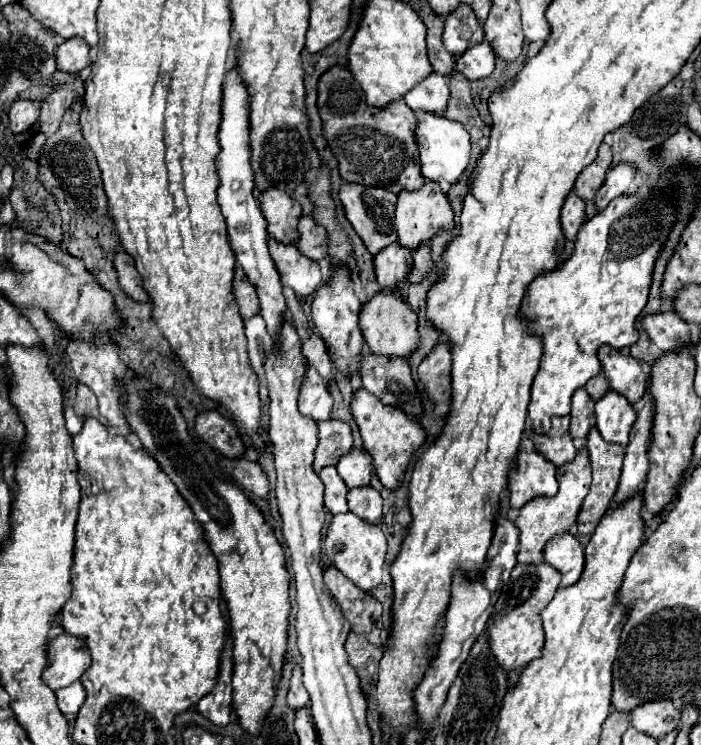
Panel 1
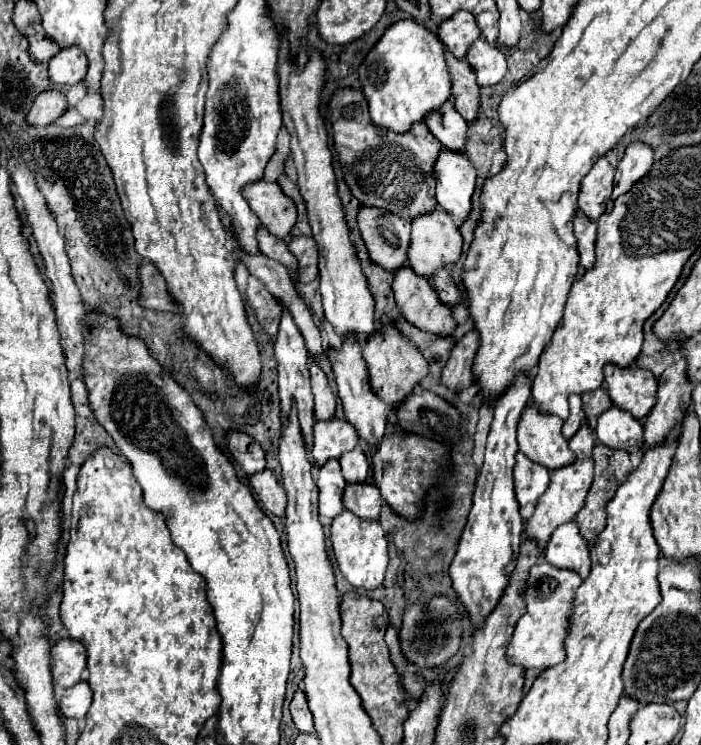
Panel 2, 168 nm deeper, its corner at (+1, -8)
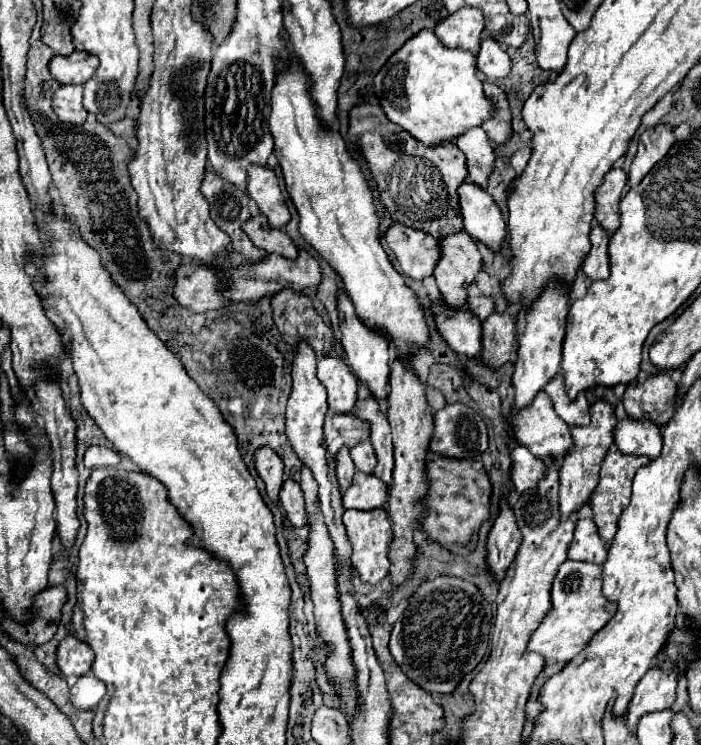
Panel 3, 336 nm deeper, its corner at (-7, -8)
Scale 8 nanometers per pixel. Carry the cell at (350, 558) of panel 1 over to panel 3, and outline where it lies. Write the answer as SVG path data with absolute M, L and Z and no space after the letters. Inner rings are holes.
M371 509L371 511L345 511L343 513L343 525L347 527L347 537L353 545L353 567L357 569L361 581L365 583L379 583L381 579L387 577L389 573L389 559L387 559L387 551L389 551L389 543L391 543L391 525L389 525L389 517L385 509Z

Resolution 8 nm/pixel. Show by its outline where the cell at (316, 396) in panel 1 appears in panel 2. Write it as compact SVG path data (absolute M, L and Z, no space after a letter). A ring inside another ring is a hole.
M311 365L311 389L315 397L313 415L317 421L329 421L335 419L335 395L329 389L325 373L319 369L319 365Z

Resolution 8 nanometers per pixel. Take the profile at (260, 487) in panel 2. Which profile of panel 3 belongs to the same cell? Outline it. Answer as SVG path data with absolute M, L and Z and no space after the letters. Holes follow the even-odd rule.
M291 479L285 481L279 497L281 497L281 507L287 515L287 519L291 521L291 525L305 527L307 525L307 511L305 511L305 497L303 497L299 483L295 483Z

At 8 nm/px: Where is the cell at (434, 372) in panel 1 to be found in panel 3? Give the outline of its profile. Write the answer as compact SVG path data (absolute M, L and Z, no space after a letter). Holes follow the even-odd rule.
M493 313L483 321L483 353L481 361L491 367L501 367L511 359L517 339L517 323L513 315Z

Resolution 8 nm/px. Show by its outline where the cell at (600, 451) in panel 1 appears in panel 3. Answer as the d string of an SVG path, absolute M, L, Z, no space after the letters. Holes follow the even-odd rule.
M611 449L607 453L607 457L603 461L603 467L601 467L601 481L599 481L597 489L591 495L593 519L595 519L597 527L599 527L599 535L605 541L611 541L615 537L615 533L617 533L617 519L623 513L623 509L629 505L629 499L631 499L631 483L633 483L633 477L635 477L637 469L643 467L643 465L647 465L647 463L649 463L647 457L623 455L617 449Z

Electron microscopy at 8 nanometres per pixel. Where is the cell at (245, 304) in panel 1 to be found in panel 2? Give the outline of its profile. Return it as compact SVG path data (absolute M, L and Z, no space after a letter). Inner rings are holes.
M249 277L243 295L249 301L249 305L251 305L253 313L255 313L255 317L257 317L257 323L261 325L261 329L269 337L275 337L277 335L279 317L281 317L281 307L277 305L277 299L255 277Z

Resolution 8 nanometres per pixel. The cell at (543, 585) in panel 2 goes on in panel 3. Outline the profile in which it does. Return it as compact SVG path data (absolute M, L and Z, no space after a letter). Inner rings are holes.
M565 561L553 581L553 609L541 627L531 637L527 649L543 655L545 659L571 661L583 647L587 647L589 639L601 631L607 621L615 615L617 607L603 595L603 567L585 561Z

